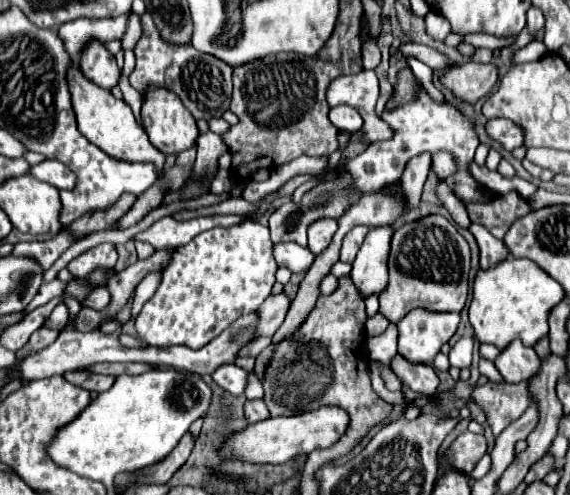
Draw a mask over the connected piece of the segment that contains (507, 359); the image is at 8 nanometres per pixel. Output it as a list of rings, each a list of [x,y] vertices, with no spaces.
[[[513,341],[501,355],[495,359],[495,367],[503,375],[507,383],[521,383],[535,377],[539,371],[541,357],[533,347],[521,345],[521,341]]]

